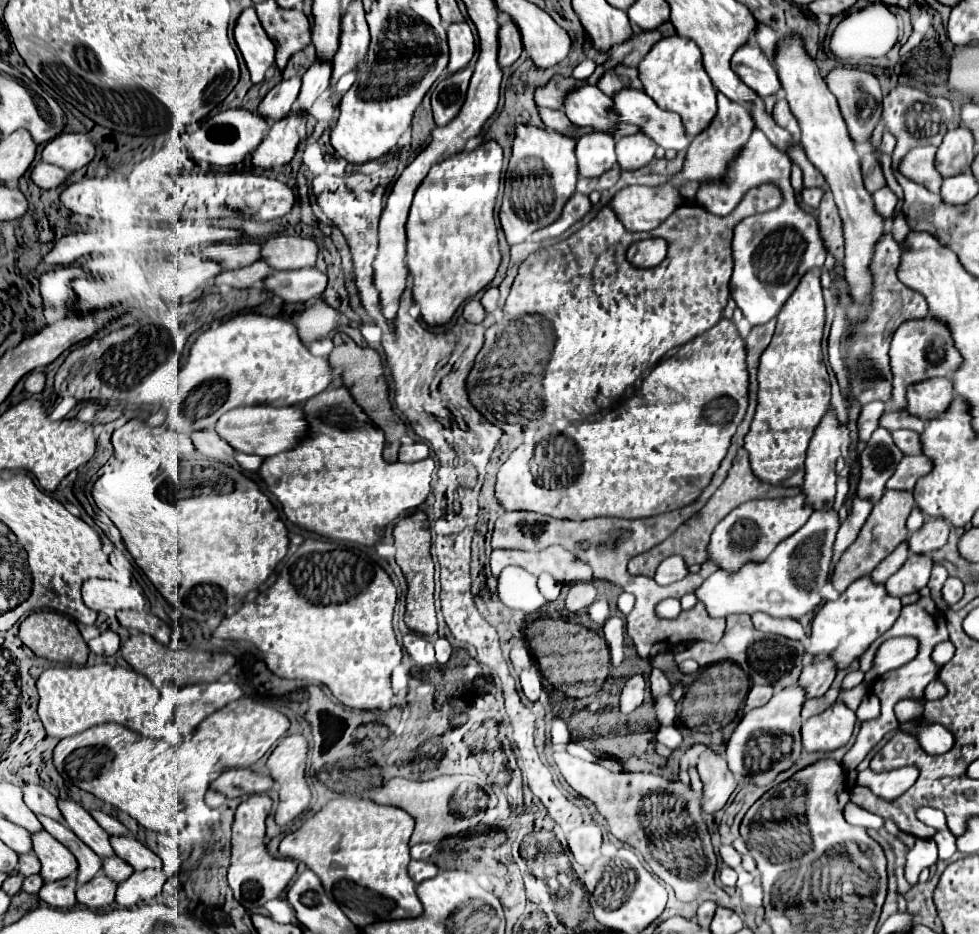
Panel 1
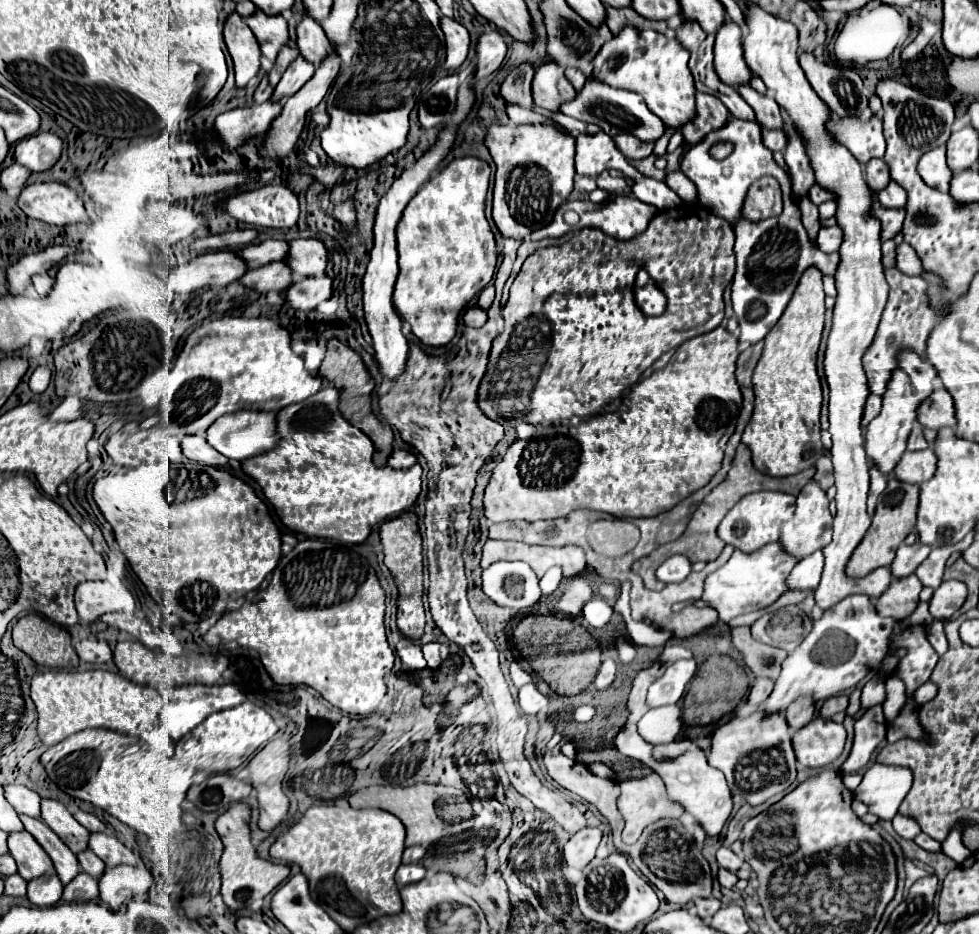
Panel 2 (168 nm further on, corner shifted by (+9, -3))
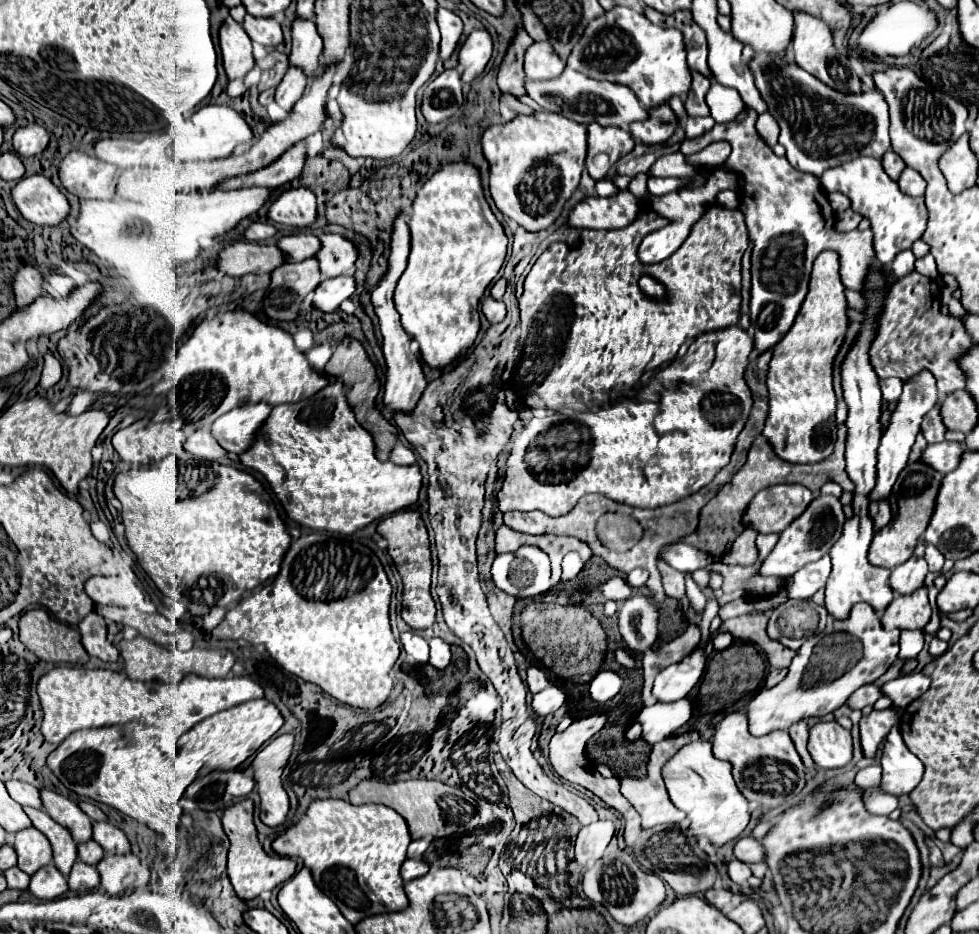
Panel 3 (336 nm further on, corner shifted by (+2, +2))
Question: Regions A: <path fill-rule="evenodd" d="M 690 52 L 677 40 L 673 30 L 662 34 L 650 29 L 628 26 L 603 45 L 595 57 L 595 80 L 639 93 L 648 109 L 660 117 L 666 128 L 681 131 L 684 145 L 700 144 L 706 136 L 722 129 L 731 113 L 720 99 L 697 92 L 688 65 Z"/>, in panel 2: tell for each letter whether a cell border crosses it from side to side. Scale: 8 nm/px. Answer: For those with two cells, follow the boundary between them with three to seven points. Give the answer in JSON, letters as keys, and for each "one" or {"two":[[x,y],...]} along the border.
{"A":{"two":[[696,91],[695,117],[681,130]]}}

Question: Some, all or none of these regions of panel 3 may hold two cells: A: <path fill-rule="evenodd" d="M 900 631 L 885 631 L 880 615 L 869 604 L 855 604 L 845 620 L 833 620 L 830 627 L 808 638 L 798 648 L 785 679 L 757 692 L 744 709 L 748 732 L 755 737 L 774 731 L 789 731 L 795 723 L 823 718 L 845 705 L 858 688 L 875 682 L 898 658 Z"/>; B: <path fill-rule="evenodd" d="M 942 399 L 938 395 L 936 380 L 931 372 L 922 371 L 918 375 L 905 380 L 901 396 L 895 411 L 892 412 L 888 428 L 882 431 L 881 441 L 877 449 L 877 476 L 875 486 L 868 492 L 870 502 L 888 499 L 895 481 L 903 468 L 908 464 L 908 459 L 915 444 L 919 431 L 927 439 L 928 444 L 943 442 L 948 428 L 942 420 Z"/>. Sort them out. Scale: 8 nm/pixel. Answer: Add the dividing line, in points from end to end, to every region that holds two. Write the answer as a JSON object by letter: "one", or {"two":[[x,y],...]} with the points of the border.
{"A":"one","B":{"two":[[939,398],[922,418],[920,423],[921,430]]}}

